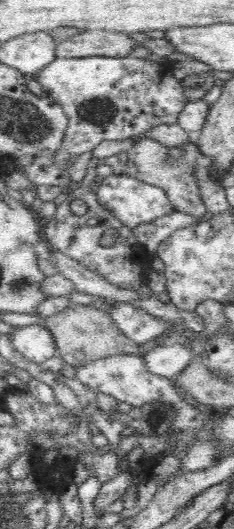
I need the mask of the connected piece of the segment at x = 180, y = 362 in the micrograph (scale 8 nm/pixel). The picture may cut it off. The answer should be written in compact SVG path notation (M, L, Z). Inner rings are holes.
M173 340L148 351L143 357L148 372L167 379L178 377L196 358L189 346L180 345Z

